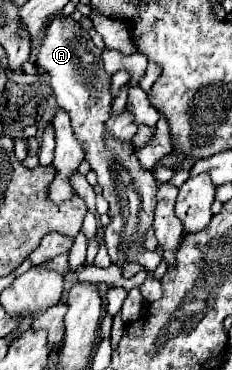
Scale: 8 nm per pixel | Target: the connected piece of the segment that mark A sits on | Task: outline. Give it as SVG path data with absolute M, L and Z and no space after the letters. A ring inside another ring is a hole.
M57 16L49 24L47 34L41 40L37 60L39 68L43 68L51 76L51 88L55 92L57 104L69 114L75 138L81 142L85 160L97 174L97 182L103 188L103 198L109 202L107 214L111 222L105 228L105 244L113 264L123 270L127 262L135 262L147 272L153 272L159 266L161 256L157 250L147 250L143 246L143 236L147 234L147 230L151 230L155 194L159 186L151 170L145 170L133 156L131 144L121 146L113 138L109 138L107 144L103 142L105 122L111 116L113 98L109 94L111 76L103 70L101 50L93 44L89 32L83 30L77 22L65 16Z

